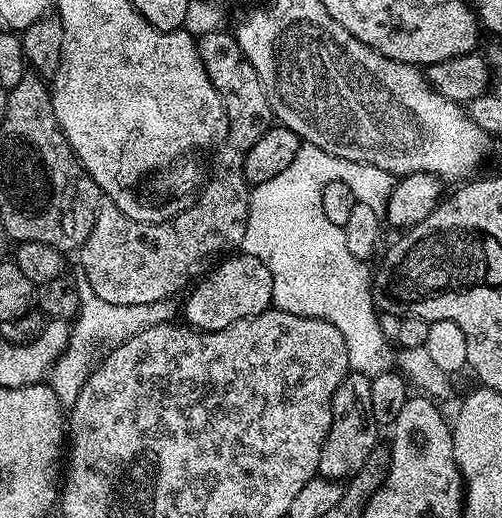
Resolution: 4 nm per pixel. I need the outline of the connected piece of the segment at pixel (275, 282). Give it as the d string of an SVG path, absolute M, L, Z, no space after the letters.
M303 143L292 160L292 166L288 166L284 174L276 174L276 178L255 185L251 189L248 222L245 223L244 238L240 248L245 255L258 258L272 274L273 307L288 314L320 318L336 326L336 330L344 334L351 369L373 378L395 367L394 352L390 349L391 341L386 341L386 336L382 333L382 324L378 321L380 313L374 307L371 269L366 269L367 265L350 253L342 228L329 221L324 214L323 192L328 182L344 182L344 186L352 190L357 203L385 210L388 198L392 198L396 177L388 170L380 170L380 166L352 162L348 158L336 158L316 146Z

